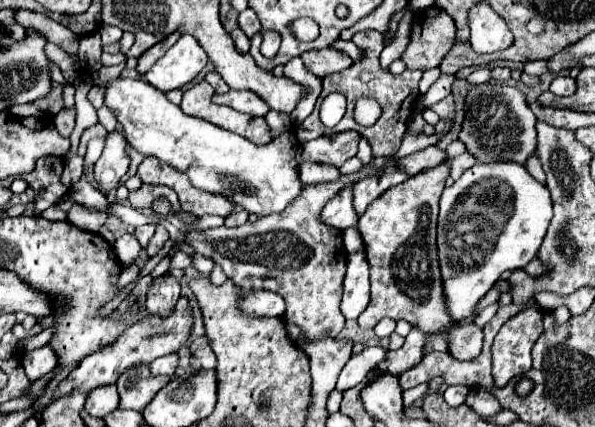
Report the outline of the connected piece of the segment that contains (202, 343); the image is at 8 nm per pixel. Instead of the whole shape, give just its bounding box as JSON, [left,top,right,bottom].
[191,337,217,370]

